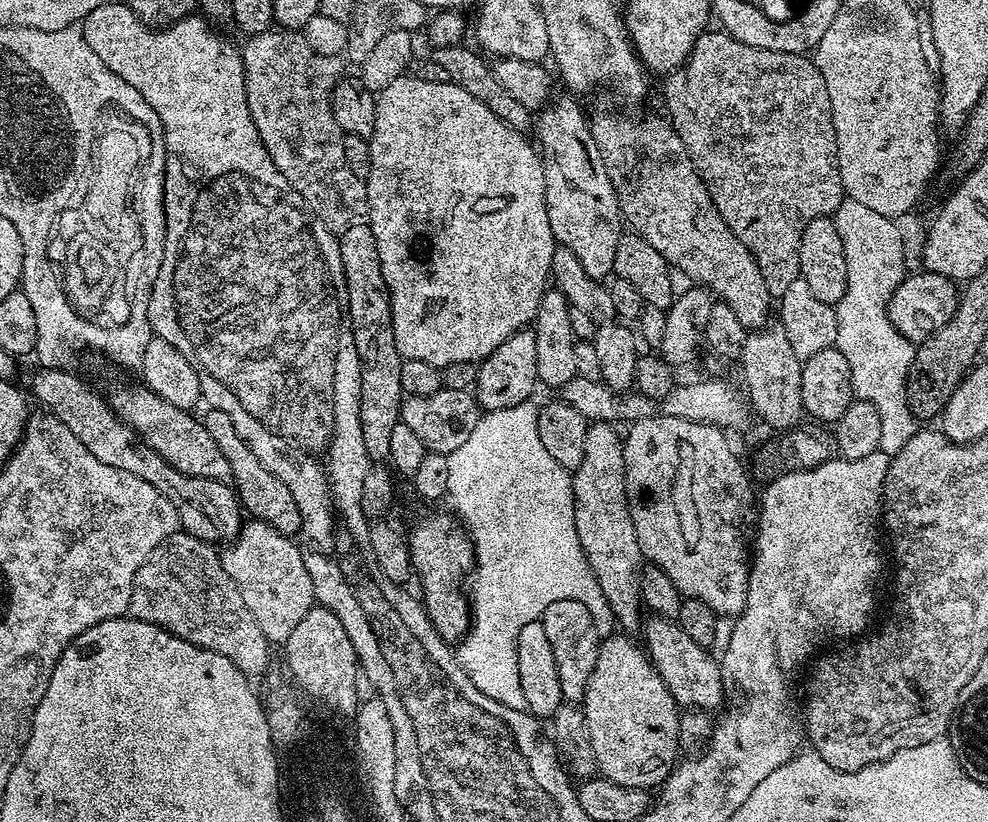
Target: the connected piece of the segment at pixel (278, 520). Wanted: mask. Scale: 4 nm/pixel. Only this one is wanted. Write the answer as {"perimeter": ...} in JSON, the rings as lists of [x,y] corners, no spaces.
{"perimeter":[[[208,408],[205,413],[205,416],[202,416],[202,422],[206,426],[206,434],[214,438],[218,450],[222,450],[222,455],[230,462],[231,485],[240,501],[241,509],[251,519],[266,522],[271,528],[278,530],[278,534],[299,537],[302,514],[298,510],[298,502],[294,502],[294,494],[286,490],[286,482],[270,474],[270,470],[266,470],[262,462],[258,462],[258,454],[254,454],[254,450],[250,450],[242,434],[234,430],[234,422],[228,417],[226,410]]]}

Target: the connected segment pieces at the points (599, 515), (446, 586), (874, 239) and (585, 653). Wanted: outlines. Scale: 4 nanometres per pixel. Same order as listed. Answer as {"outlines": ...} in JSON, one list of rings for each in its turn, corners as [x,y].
{"outlines":[[[[592,422],[586,430],[586,454],[571,473],[574,530],[578,530],[578,542],[594,578],[598,578],[598,586],[602,586],[602,594],[606,594],[613,621],[619,627],[621,624],[625,633],[636,634],[642,628],[640,573],[646,561],[638,546],[638,534],[634,534],[626,498],[624,442],[621,433],[612,428],[615,427],[608,422]]],[[[436,512],[433,516],[417,522],[416,536],[407,537],[408,553],[412,555],[415,575],[417,577],[420,575],[420,588],[424,591],[422,603],[434,630],[438,630],[440,637],[446,641],[459,642],[467,636],[470,623],[470,605],[467,595],[462,591],[462,585],[474,567],[474,549],[472,537],[468,535],[463,523],[457,520],[455,515],[445,512]]],[[[845,197],[838,210],[832,215],[835,229],[842,239],[843,254],[846,257],[847,288],[846,293],[834,306],[838,318],[838,338],[835,347],[839,350],[851,372],[853,395],[868,401],[878,410],[881,419],[880,451],[889,456],[895,455],[913,437],[918,430],[918,420],[908,404],[905,386],[908,381],[909,368],[916,353],[915,343],[905,338],[889,318],[888,306],[894,291],[904,280],[907,273],[904,238],[891,217],[875,213],[857,199]]],[[[563,600],[550,602],[540,617],[542,626],[546,626],[546,638],[554,654],[554,666],[558,666],[558,683],[562,685],[562,694],[569,704],[580,704],[590,686],[594,674],[594,662],[598,662],[598,650],[602,643],[600,631],[594,626],[594,618],[587,604]]]]}

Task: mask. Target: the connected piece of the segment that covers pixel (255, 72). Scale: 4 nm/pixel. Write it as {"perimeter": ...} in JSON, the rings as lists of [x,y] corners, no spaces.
{"perimeter":[[[300,30],[259,32],[243,42],[246,102],[250,118],[258,130],[258,138],[262,138],[262,146],[266,146],[268,156],[274,166],[278,166],[282,178],[286,178],[286,182],[290,182],[290,186],[302,194],[304,207],[312,211],[314,218],[318,218],[318,222],[322,222],[328,232],[341,234],[368,211],[368,185],[354,174],[354,170],[350,170],[350,166],[346,166],[346,133],[338,126],[332,109],[332,91],[342,78],[341,57],[323,56],[310,50],[310,46],[306,46],[304,33]]]}

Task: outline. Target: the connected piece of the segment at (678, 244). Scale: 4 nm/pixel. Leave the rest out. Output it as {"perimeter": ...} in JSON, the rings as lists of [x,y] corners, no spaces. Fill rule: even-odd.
{"perimeter":[[[604,108],[601,112],[591,113],[590,127],[594,142],[598,142],[598,154],[602,154],[602,162],[606,166],[606,174],[610,174],[612,184],[616,188],[620,197],[620,211],[622,220],[631,231],[637,232],[642,238],[646,238],[646,242],[650,242],[650,246],[654,246],[654,250],[658,250],[658,254],[662,254],[662,258],[666,258],[666,262],[677,273],[680,272],[684,276],[689,276],[693,285],[707,289],[713,297],[719,298],[723,303],[730,306],[730,310],[734,310],[734,314],[738,314],[738,322],[742,322],[742,326],[746,330],[755,330],[763,328],[769,323],[771,314],[774,312],[774,298],[770,294],[770,290],[766,290],[766,278],[762,278],[762,270],[758,266],[758,262],[750,254],[750,250],[738,238],[738,234],[734,234],[734,230],[730,230],[730,226],[722,218],[722,214],[714,206],[714,202],[708,193],[708,187],[700,180],[696,167],[692,165],[691,158],[688,157],[686,146],[682,142],[682,138],[678,138],[678,134],[671,126],[671,123],[663,115],[660,116],[639,116],[636,112],[615,112],[612,108]],[[628,180],[636,180],[636,185],[632,185]]]}

